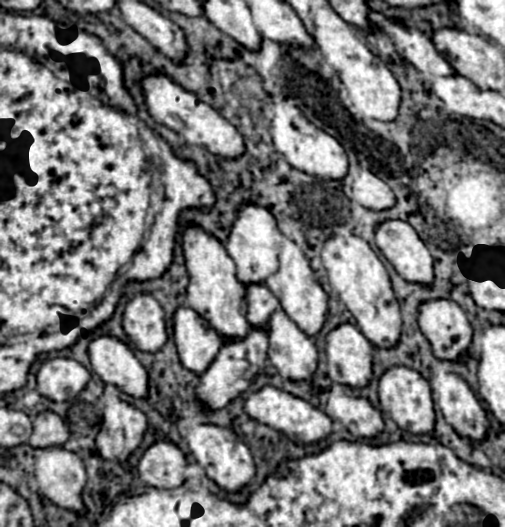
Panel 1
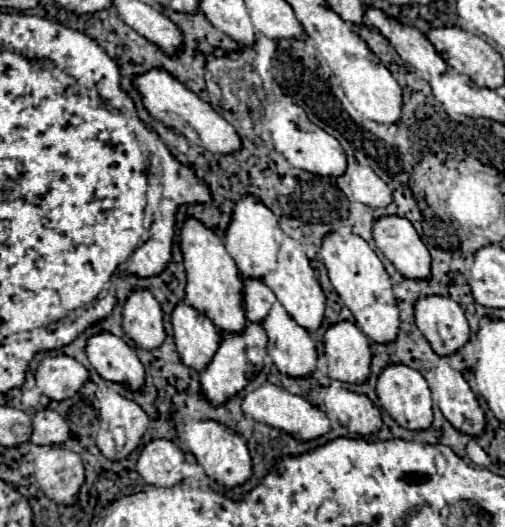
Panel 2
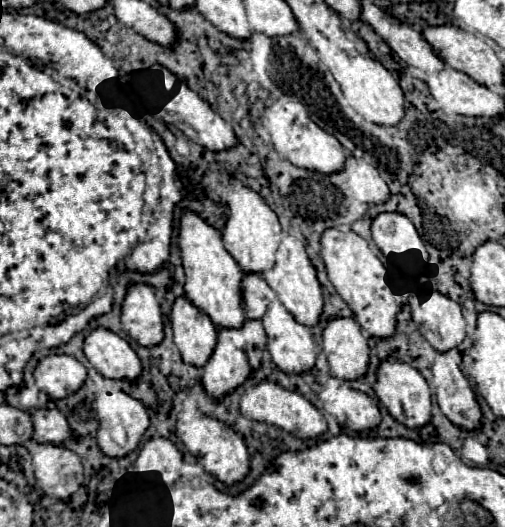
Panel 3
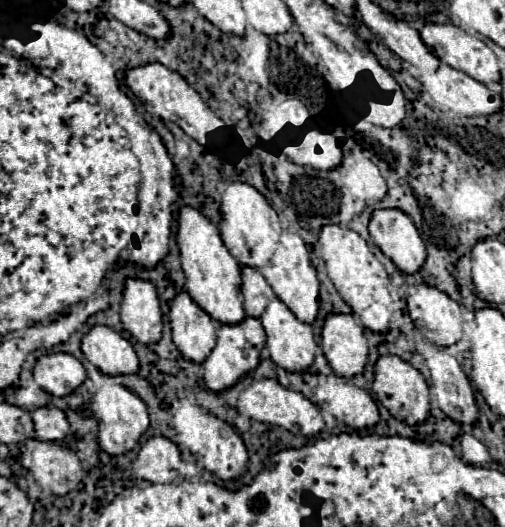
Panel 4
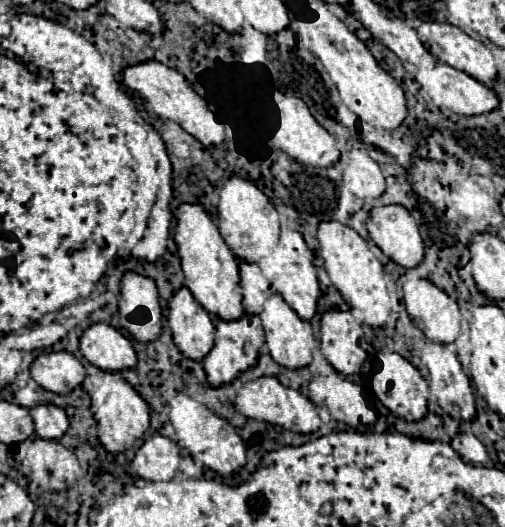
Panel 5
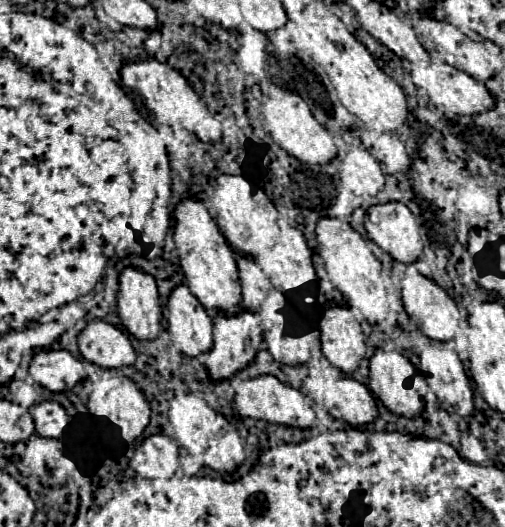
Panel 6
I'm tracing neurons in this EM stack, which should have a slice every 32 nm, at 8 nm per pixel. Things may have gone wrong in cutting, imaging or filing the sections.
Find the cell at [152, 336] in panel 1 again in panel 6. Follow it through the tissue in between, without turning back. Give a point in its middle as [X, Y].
[139, 299]

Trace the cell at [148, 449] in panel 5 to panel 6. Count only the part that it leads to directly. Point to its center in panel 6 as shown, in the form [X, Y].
[159, 458]

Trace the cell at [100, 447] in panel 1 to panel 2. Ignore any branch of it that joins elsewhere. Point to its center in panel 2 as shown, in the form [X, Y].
[123, 422]

